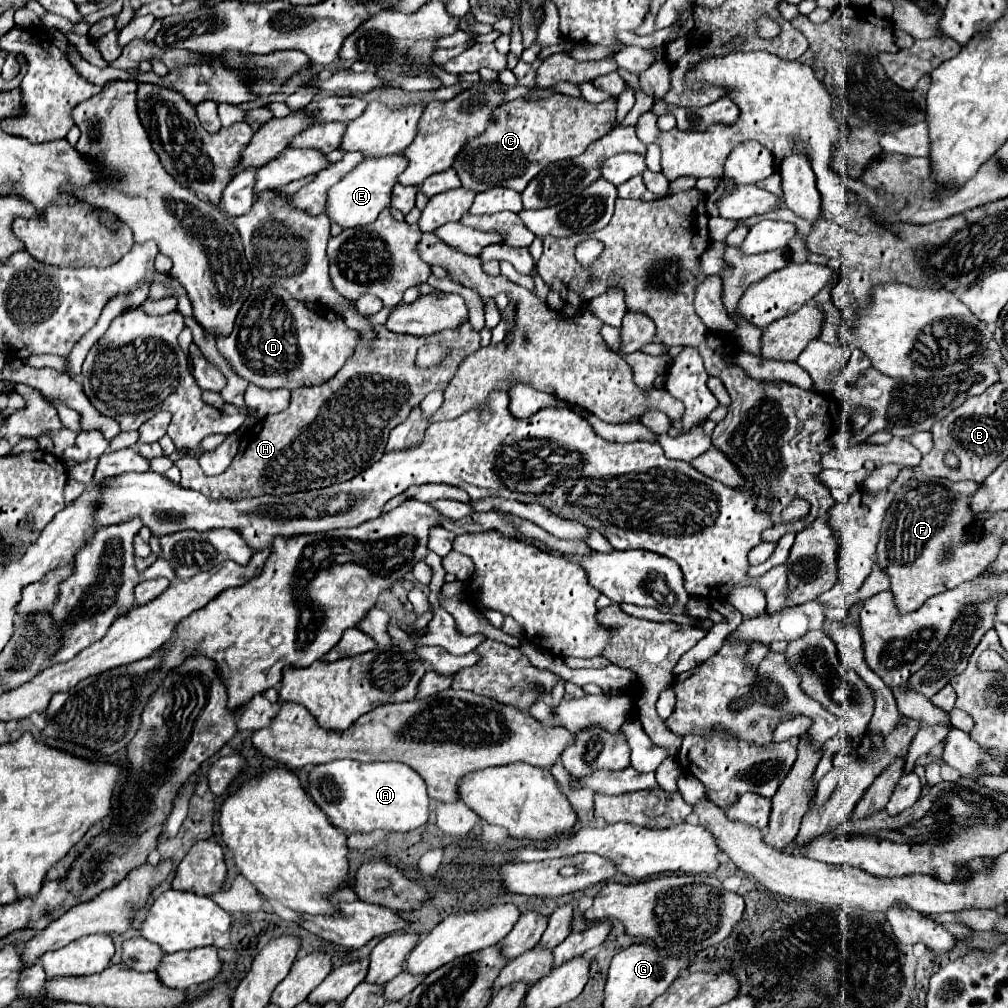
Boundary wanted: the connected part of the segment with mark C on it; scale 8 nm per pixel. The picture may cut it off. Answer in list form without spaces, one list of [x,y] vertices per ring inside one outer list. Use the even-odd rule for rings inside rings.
[[[553,93],[545,99],[519,97],[513,101],[507,101],[497,113],[497,123],[491,125],[491,129],[487,129],[485,135],[471,141],[471,145],[467,145],[467,149],[463,149],[463,153],[459,153],[459,157],[455,161],[455,171],[457,171],[463,187],[475,189],[475,193],[487,191],[487,189],[499,187],[499,185],[515,189],[515,191],[523,191],[529,185],[529,181],[539,171],[543,171],[549,163],[573,159],[573,157],[581,155],[589,147],[589,143],[601,139],[615,127],[617,127],[617,99],[615,97],[611,97],[603,103],[589,103],[583,97],[571,97],[571,95],[563,95],[563,93]]]

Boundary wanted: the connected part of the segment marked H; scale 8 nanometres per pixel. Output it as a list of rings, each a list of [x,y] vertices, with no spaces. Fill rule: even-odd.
[[[469,321],[427,337],[407,333],[397,335],[383,325],[375,325],[375,329],[379,339],[371,347],[359,343],[359,349],[355,349],[331,381],[293,389],[291,403],[283,413],[265,417],[253,429],[247,429],[241,435],[233,463],[221,475],[205,475],[197,457],[179,459],[177,467],[181,469],[181,485],[219,499],[259,497],[259,493],[295,493],[347,481],[379,461],[385,453],[391,429],[403,423],[427,393],[435,389],[443,391],[463,363],[463,357],[481,347],[479,331],[475,331]],[[431,341],[443,341],[453,351],[439,367],[417,369],[415,353],[421,345]]]

